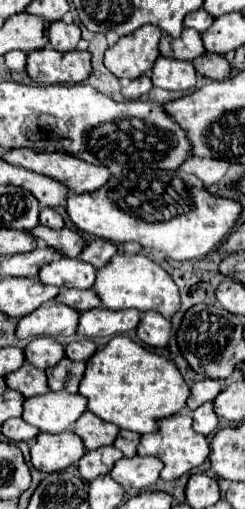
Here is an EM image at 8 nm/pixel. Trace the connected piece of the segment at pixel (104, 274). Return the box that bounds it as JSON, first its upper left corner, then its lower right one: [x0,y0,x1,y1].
[93,254,181,318]

